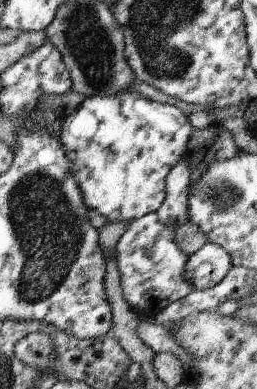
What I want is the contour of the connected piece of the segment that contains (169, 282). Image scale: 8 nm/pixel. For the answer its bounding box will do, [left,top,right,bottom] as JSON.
[115,212,192,316]

